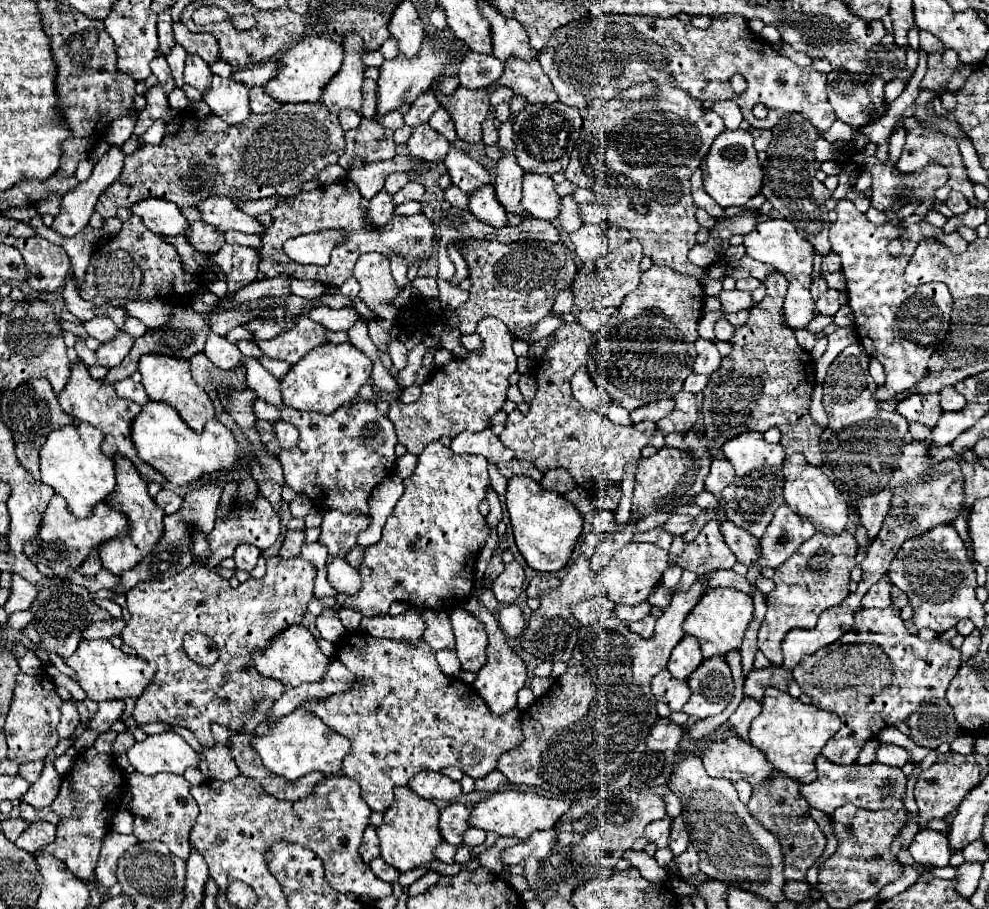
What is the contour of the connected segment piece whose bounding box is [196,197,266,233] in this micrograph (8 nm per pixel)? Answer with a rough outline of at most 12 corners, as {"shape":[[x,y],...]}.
{"shape":[[208,197],[196,209],[218,231],[264,233],[256,217],[228,197]]}

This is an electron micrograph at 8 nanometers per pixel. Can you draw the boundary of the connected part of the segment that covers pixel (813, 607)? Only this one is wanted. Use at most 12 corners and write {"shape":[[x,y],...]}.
{"shape":[[816,533],[772,579],[758,649],[780,665],[790,629],[850,593],[858,543]]}

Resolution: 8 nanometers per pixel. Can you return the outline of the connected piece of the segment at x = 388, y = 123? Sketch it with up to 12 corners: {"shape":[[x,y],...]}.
{"shape":[[394,113],[394,117],[378,119],[378,123],[386,129],[404,127],[402,113]]}

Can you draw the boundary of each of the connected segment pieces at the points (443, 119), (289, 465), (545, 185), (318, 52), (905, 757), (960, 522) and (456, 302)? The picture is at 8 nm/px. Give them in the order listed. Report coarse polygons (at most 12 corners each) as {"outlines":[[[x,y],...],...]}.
{"outlines":[[[442,107],[428,125],[442,133],[450,143],[456,141],[452,119]],[[246,357],[248,385],[300,431],[278,455],[314,507],[368,513],[394,473],[392,421],[372,401],[288,409]],[[522,177],[522,205],[534,219],[554,221],[560,195],[550,177]],[[306,37],[266,83],[278,103],[318,103],[342,45]],[[882,743],[876,757],[880,763],[904,767],[914,761],[906,749]],[[966,507],[960,517],[952,523],[958,535],[968,547],[968,557],[972,557],[970,535],[968,535],[968,513]],[[440,281],[442,309],[454,311],[468,301],[468,291]]]}

